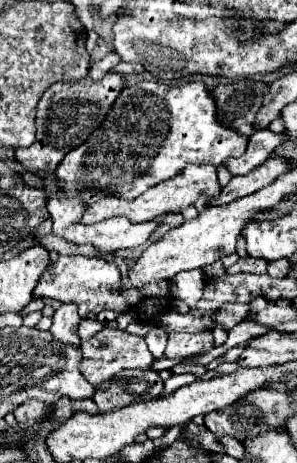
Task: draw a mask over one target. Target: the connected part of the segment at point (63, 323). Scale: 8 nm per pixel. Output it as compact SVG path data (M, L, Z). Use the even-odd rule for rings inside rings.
M63 304L55 314L53 314L53 326L51 334L55 340L63 344L73 344L81 346L81 338L77 336L77 326L81 322L81 316L77 314L77 308L73 304Z

